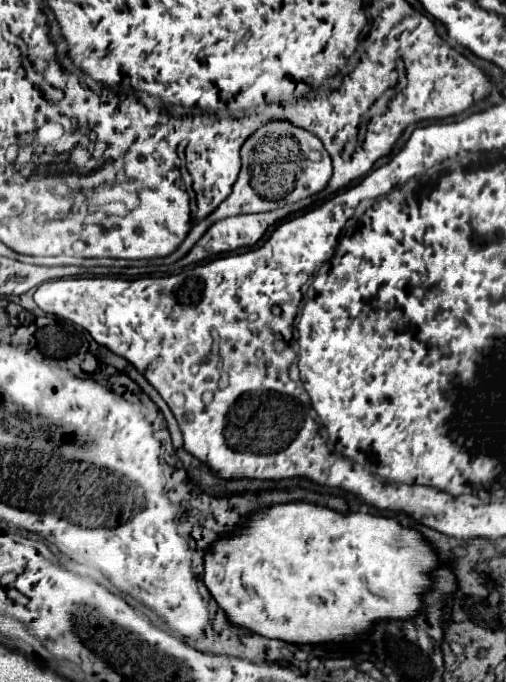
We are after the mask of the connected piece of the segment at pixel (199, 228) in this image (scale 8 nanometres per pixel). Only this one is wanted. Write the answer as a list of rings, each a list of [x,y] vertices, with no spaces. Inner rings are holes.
[[[274,120],[266,126],[262,126],[242,146],[242,170],[232,188],[232,194],[216,208],[216,212],[212,212],[208,218],[204,218],[190,230],[184,244],[174,254],[170,254],[168,258],[160,258],[160,264],[174,264],[180,258],[184,258],[188,254],[188,250],[202,238],[202,234],[218,220],[228,218],[228,216],[238,216],[238,214],[270,212],[280,206],[282,208],[290,206],[302,198],[314,196],[320,190],[324,190],[330,176],[332,176],[330,156],[324,150],[322,142],[314,134],[310,134],[290,122],[284,122],[284,120]],[[306,138],[308,138],[308,150],[306,150]],[[312,150],[318,150],[322,154],[322,160],[318,160],[318,162],[310,160],[308,154]]]

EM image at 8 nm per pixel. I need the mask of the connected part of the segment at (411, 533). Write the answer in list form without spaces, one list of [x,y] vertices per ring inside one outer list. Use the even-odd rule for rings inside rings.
[[[296,500],[296,502],[288,502],[288,504],[272,504],[268,508],[260,508],[260,510],[252,512],[248,522],[240,524],[230,536],[226,536],[226,538],[222,536],[216,542],[212,542],[212,546],[206,550],[204,562],[206,562],[204,584],[210,590],[212,598],[218,602],[218,606],[226,612],[226,618],[230,620],[230,624],[234,624],[238,628],[246,628],[246,630],[260,634],[264,638],[276,638],[276,640],[290,642],[290,644],[350,642],[358,634],[368,632],[370,626],[378,620],[388,618],[388,622],[398,622],[398,620],[408,622],[408,620],[416,618],[418,614],[422,614],[426,610],[424,594],[430,592],[432,586],[434,586],[432,572],[436,572],[442,566],[448,566],[440,560],[440,556],[436,554],[436,548],[424,538],[424,534],[420,530],[410,528],[410,526],[402,526],[396,518],[368,514],[368,512],[346,512],[346,514],[342,514],[338,510],[330,510],[326,506],[318,506],[318,504],[306,502],[306,500]]]

